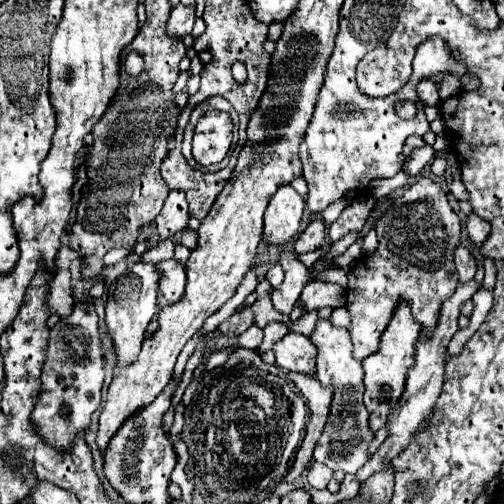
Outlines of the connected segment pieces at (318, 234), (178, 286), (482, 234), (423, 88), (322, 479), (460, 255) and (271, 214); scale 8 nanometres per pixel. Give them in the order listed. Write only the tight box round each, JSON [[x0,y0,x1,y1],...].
[[293,220,325,254],[159,260,185,302],[467,214,491,246],[417,78,439,106],[307,462,333,490],[455,246,477,282],[265,184,305,246]]

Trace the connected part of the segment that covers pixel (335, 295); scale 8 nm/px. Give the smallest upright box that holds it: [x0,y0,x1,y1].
[299,280,345,312]

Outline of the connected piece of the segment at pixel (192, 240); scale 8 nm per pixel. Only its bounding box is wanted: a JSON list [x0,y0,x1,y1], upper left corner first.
[173,230,197,250]

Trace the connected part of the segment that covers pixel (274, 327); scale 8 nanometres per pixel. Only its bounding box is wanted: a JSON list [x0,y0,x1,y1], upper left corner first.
[259,322,289,352]

